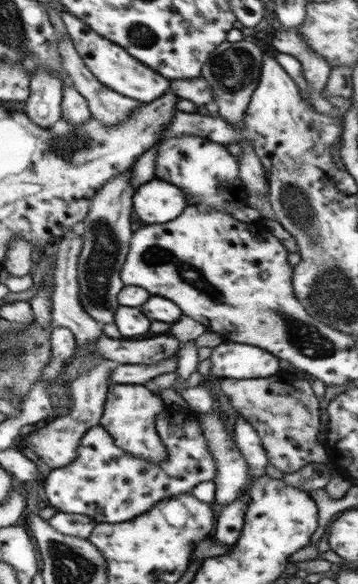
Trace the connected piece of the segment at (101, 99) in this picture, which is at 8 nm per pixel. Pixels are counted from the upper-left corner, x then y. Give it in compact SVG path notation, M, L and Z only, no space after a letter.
M58 33L58 52L60 53L60 60L64 65L64 70L68 77L70 77L71 85L86 99L90 115L93 119L99 121L103 127L112 128L113 125L119 125L129 121L129 117L133 117L133 112L139 111L144 107L145 103L141 103L136 99L125 97L108 87L105 87L94 75L87 69L81 56L74 48L74 43L70 40L67 34Z

